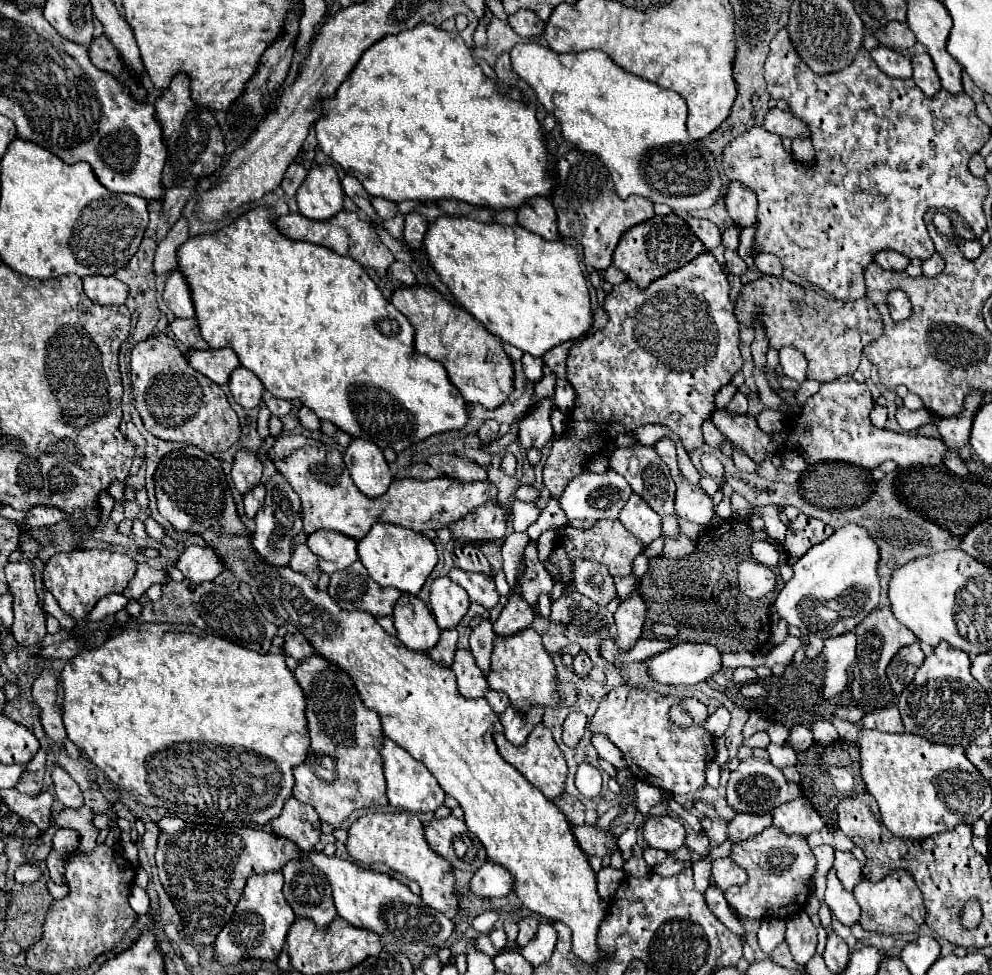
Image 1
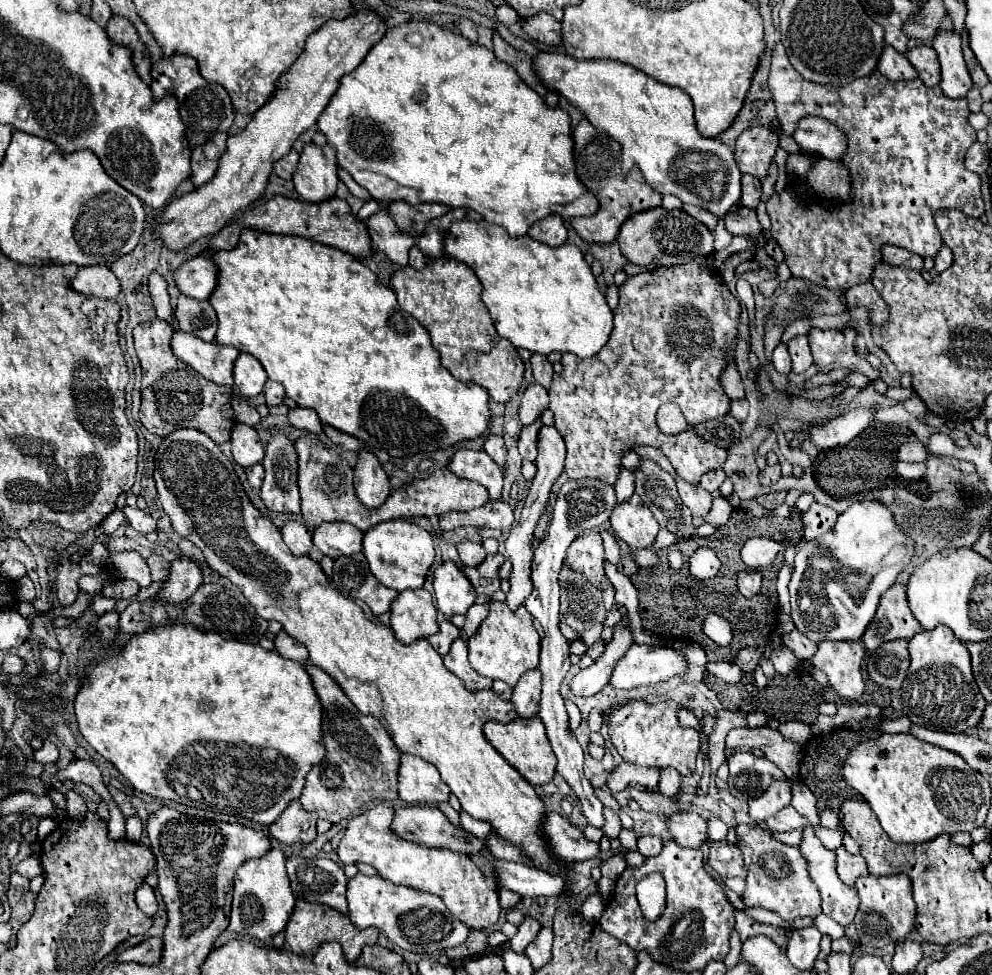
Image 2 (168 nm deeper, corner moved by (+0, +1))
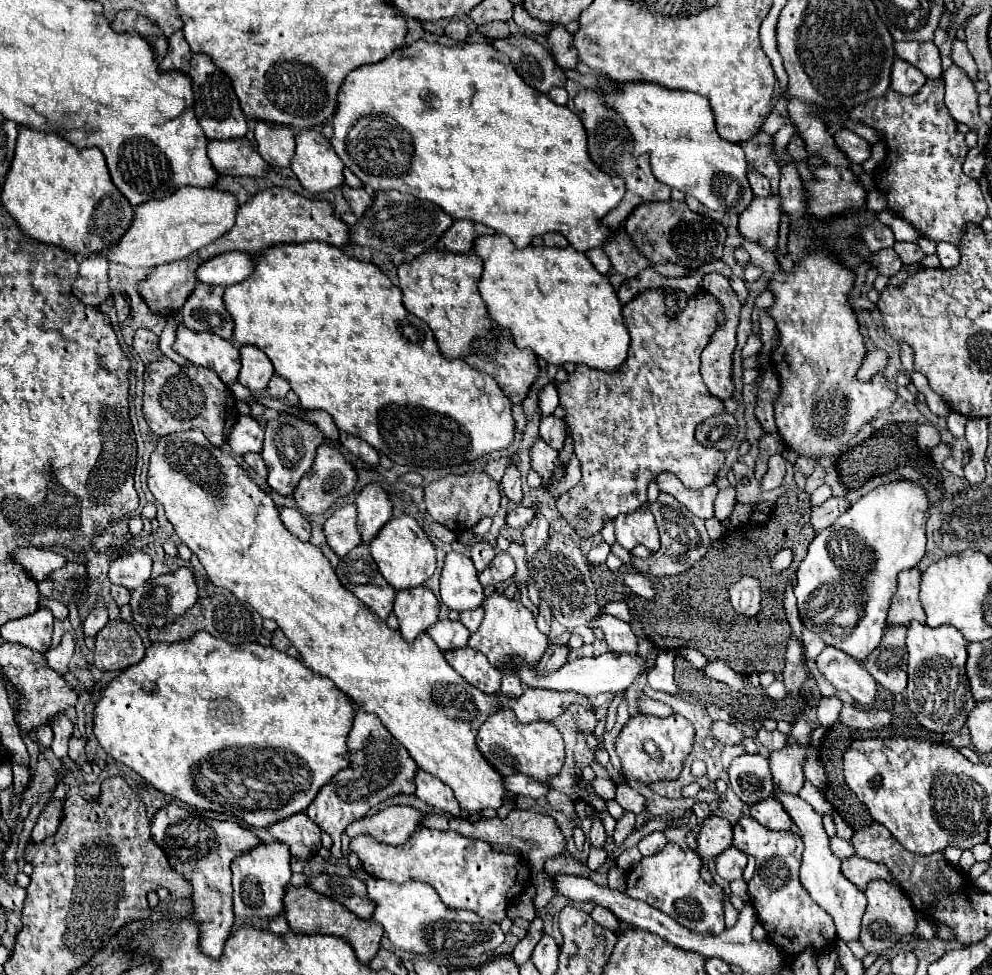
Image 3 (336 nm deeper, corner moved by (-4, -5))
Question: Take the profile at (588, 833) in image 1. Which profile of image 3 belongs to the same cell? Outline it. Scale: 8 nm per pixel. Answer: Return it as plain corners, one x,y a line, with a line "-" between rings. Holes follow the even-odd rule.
513,809
505,819
495,817
481,817
479,821
469,821
469,819
461,819
461,817
453,817
449,813
423,813
421,817
421,825
429,827
429,829
441,829
441,831
457,831
463,837
471,837
471,839
481,839
487,841
491,845
509,845
519,849
519,853
525,857
525,861
531,867
531,873
537,875
539,871
543,871
543,861
549,857
555,857
559,853
565,851
565,839
555,823
553,817
549,815
539,815
535,811
519,811

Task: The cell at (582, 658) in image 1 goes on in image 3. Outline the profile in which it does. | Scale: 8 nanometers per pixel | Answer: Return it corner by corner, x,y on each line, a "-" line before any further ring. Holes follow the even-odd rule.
601,613
599,617
591,620
588,626
603,631
605,641
613,653
631,653
631,655
637,653
637,637
633,635
629,623
623,623
617,617

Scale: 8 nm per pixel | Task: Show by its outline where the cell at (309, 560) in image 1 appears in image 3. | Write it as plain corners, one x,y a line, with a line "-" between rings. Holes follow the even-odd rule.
281,507
279,515
281,515
283,525
293,535
297,535
301,541
309,541
309,537
311,537
311,525
309,525
309,521
305,519
305,515
301,511
291,509
291,507

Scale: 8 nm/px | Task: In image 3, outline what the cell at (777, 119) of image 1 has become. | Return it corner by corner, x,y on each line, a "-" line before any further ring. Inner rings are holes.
849,129
839,131
835,135
835,143
847,155
847,159
851,163
857,163
857,165
861,165
863,161
867,161
869,155
871,155
871,145
863,137
859,137
857,133
853,133

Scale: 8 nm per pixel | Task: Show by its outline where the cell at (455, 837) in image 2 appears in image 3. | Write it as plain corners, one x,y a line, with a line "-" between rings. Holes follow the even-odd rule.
391,805
375,815
367,815
363,819
357,819
349,823
345,833
353,839
359,835
369,835
381,843
399,845
405,843
415,827
421,823
421,811
407,805

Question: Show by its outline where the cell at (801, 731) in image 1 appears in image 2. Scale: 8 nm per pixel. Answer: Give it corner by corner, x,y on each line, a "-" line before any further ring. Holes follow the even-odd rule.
785,723
785,725
779,725
779,733
785,737
785,739
791,739
795,743
807,743
809,737
811,737
811,727
809,725
801,725
801,723

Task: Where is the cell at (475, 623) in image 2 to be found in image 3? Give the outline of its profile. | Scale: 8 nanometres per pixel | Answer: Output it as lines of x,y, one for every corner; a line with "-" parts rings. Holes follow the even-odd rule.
479,607
479,609
471,609
471,611
461,611
461,613
459,613
459,621
461,621
471,633
475,633
477,627
481,625
483,615
485,615
483,607

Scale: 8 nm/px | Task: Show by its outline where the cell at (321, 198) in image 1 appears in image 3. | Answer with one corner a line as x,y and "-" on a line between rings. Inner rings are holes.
305,129
297,137
291,169
301,185
311,193
331,191
343,183
343,161
333,151
329,139
315,129

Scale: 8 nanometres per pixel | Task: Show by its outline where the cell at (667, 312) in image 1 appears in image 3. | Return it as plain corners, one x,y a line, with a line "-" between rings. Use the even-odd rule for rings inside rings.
661,289
645,291
623,307
625,323
631,333
631,347
629,357
619,371
599,373
585,365
577,365
575,373
569,375
569,381
557,385
561,405
567,409
565,423
571,427
575,455
579,457
583,471
579,485
557,499
557,509
581,539
599,533
603,523
613,521
619,513
633,513
637,507
647,503
647,485
659,473
671,471
685,487
703,489
713,483
725,463
725,455
721,451
705,449
693,437
693,431
701,421
725,411
723,401
707,391
699,373
699,355
717,327
715,313
721,311
721,305
709,293
697,293
697,297
687,301
677,319
667,319
663,299

